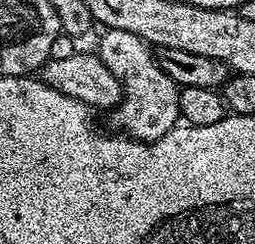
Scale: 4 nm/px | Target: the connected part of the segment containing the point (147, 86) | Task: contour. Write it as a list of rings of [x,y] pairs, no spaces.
[[[108,29],[102,35],[104,37],[100,39],[99,46],[97,46],[99,58],[103,60],[105,67],[109,67],[109,71],[113,71],[113,75],[117,75],[117,79],[123,84],[123,101],[109,113],[112,123],[119,128],[116,130],[120,134],[134,137],[137,141],[148,142],[161,139],[169,130],[180,124],[180,86],[175,85],[173,79],[169,79],[169,75],[165,75],[165,71],[161,71],[161,67],[155,62],[152,46],[148,45],[146,41],[142,41],[137,35],[129,35],[129,31],[117,31],[116,29]]]

